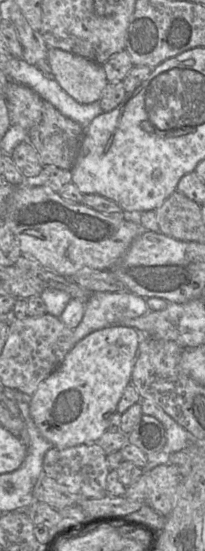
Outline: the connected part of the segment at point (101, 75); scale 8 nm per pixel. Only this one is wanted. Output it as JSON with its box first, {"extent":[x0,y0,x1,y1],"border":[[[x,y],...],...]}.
{"extent":[47,48,109,104],"border":[[[49,48],[47,61],[54,79],[81,104],[99,101],[109,83],[102,65],[57,48]]]}

